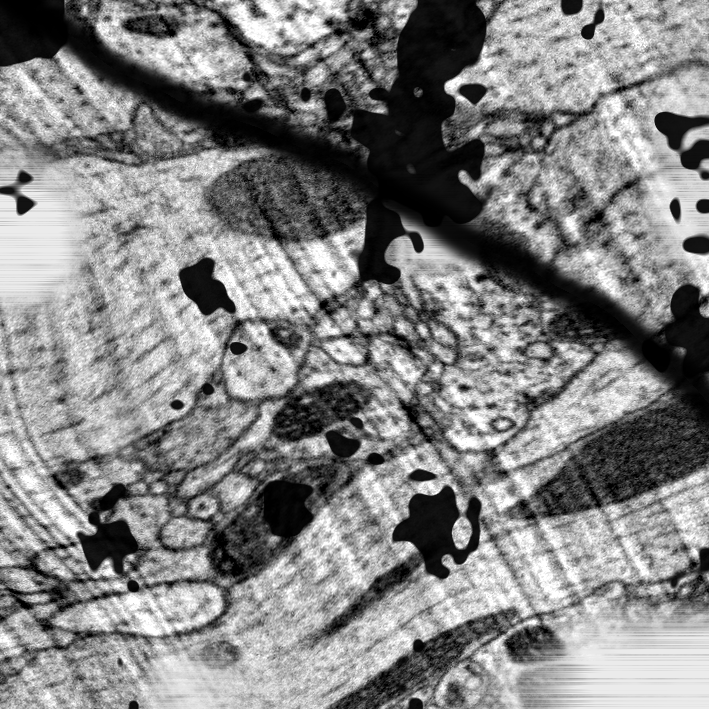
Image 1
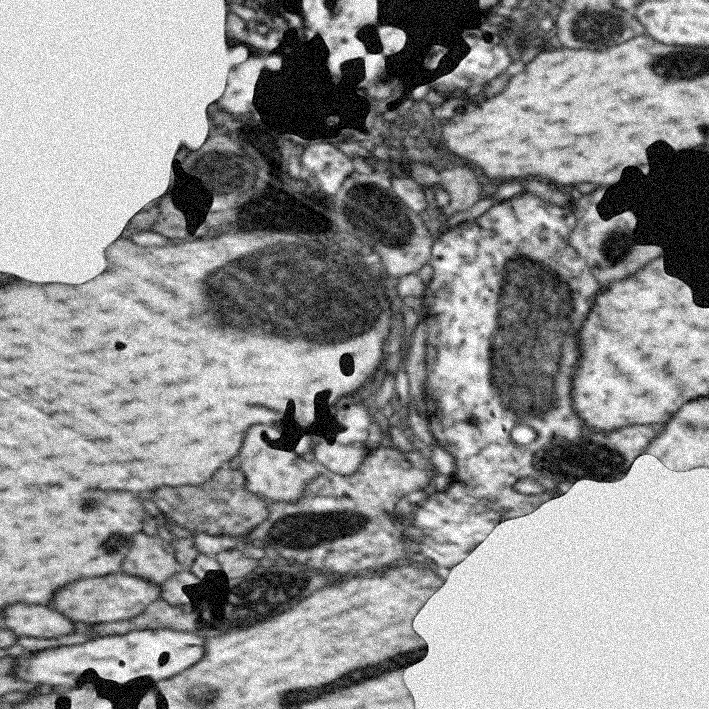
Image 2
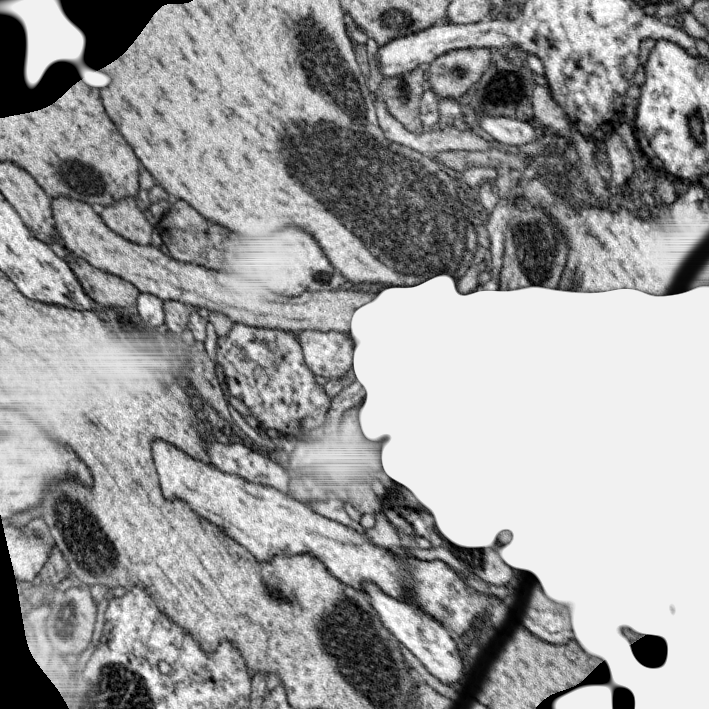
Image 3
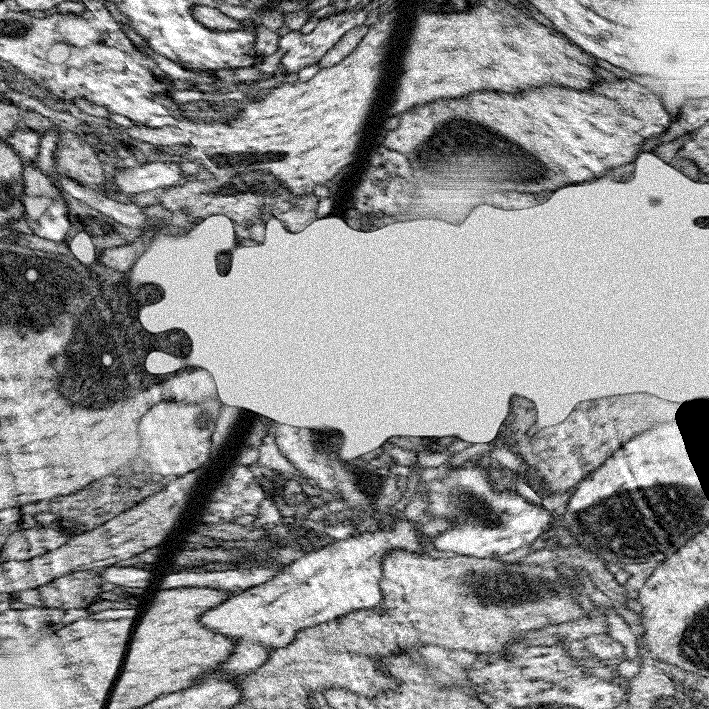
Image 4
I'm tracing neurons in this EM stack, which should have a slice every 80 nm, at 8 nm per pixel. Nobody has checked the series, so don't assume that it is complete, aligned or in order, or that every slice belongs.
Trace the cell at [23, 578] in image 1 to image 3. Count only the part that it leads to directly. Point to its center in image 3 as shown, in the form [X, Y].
[29, 201]

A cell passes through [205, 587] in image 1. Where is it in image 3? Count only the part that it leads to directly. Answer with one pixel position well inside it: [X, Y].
[33, 267]

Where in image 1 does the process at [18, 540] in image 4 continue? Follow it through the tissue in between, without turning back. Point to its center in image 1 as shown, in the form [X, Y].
[140, 519]

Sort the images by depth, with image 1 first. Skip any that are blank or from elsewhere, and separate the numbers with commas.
1, 2, 3, 4

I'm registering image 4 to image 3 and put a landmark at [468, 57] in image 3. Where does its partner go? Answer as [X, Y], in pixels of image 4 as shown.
[72, 151]

